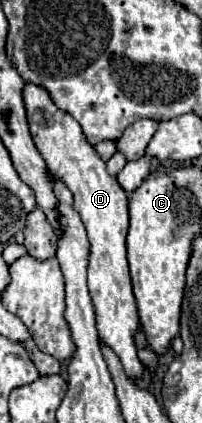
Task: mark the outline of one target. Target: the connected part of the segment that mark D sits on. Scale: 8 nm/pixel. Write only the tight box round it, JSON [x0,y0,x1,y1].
[23,83,145,377]

